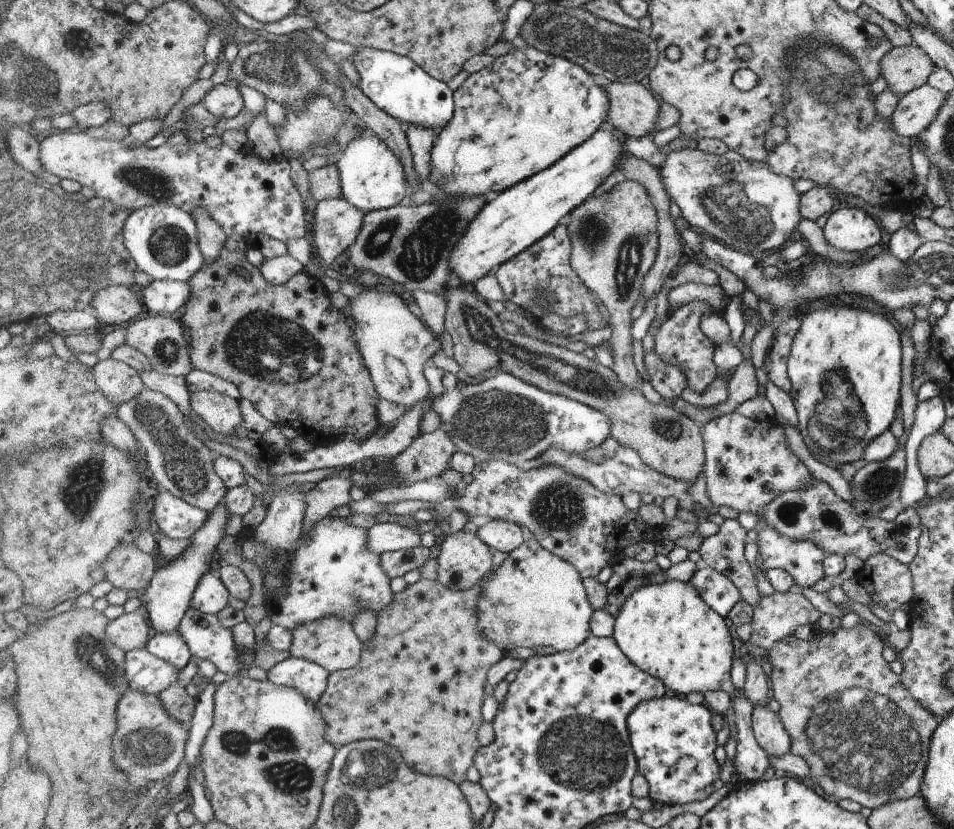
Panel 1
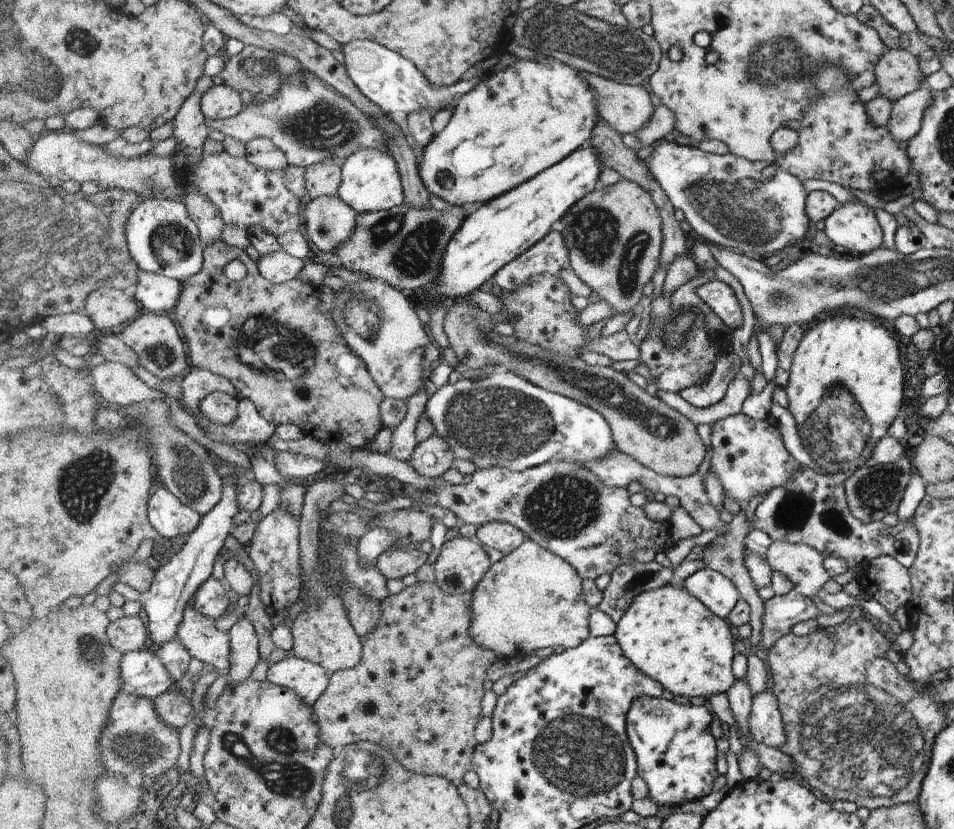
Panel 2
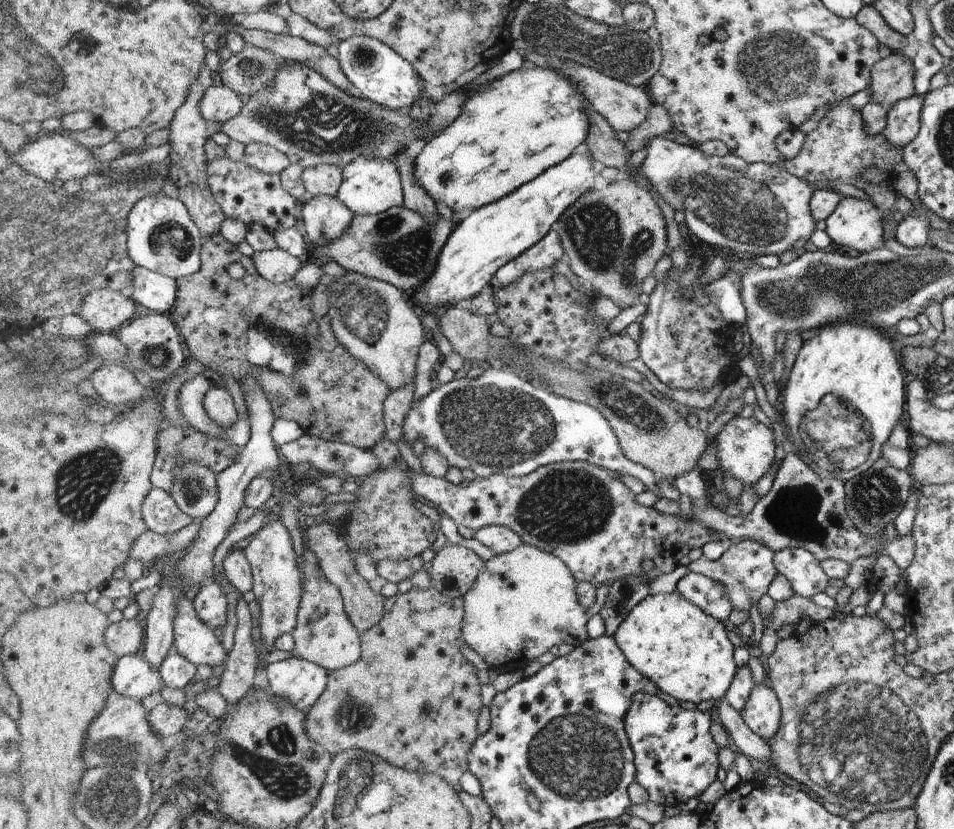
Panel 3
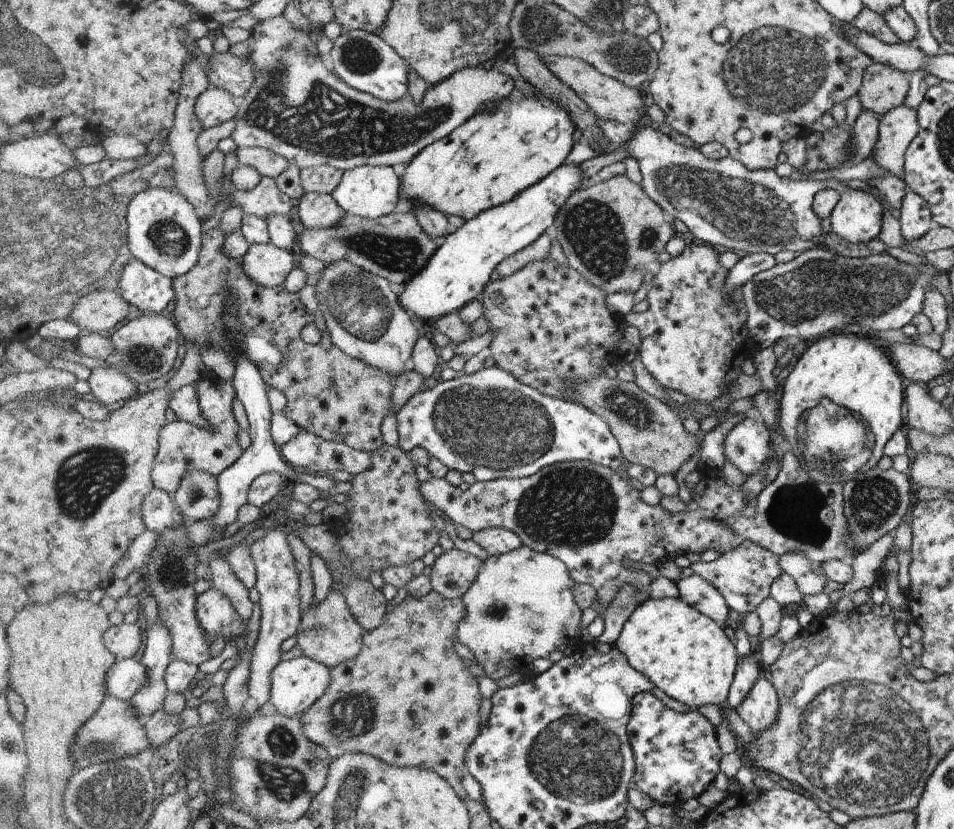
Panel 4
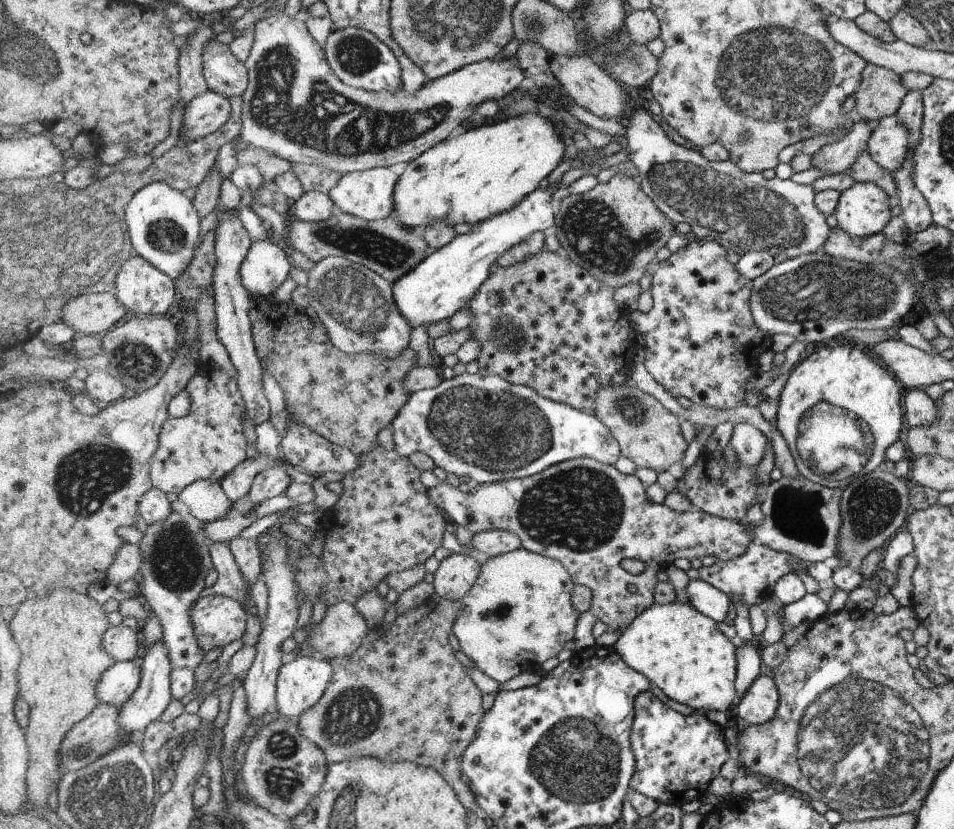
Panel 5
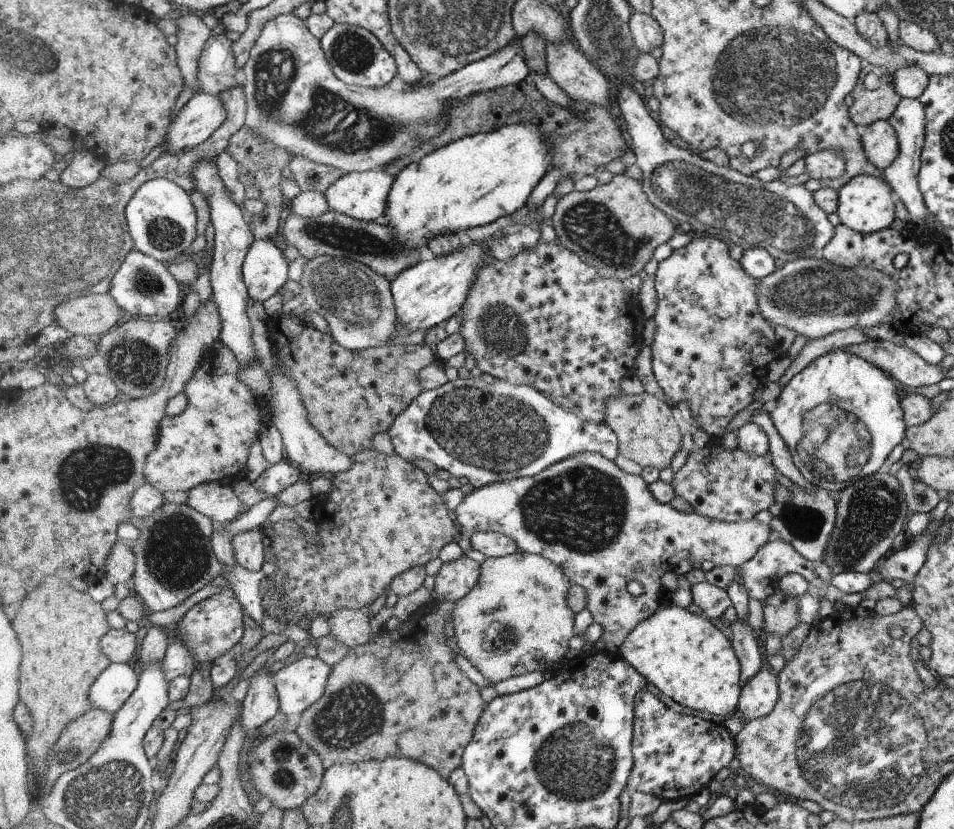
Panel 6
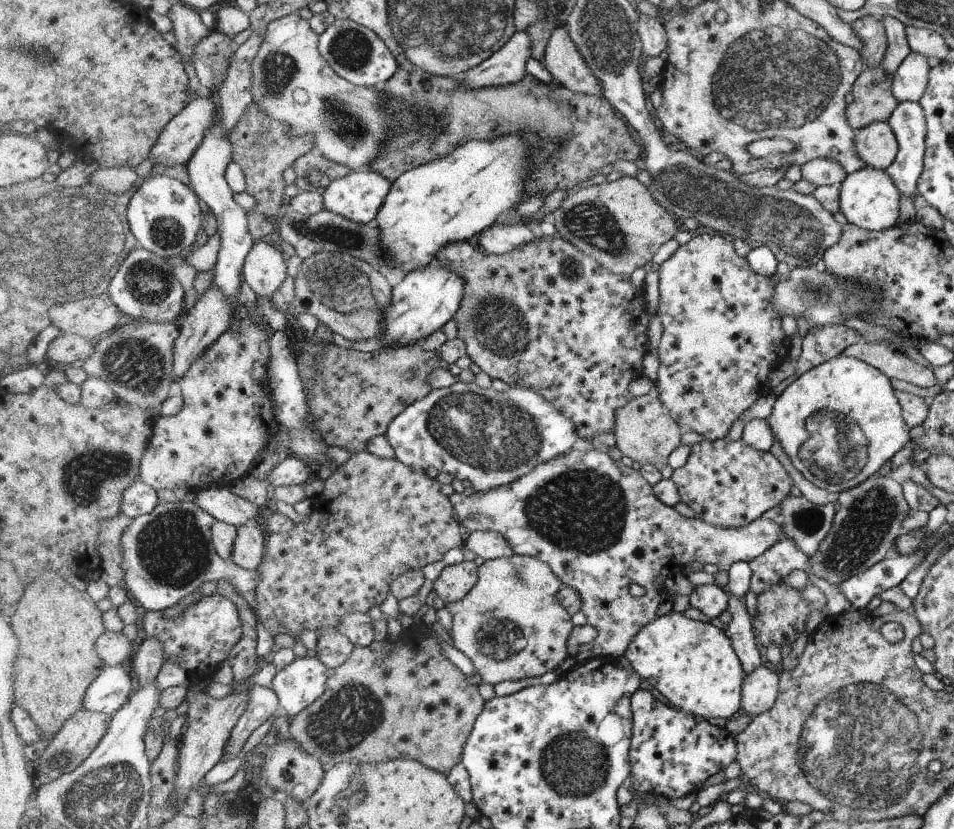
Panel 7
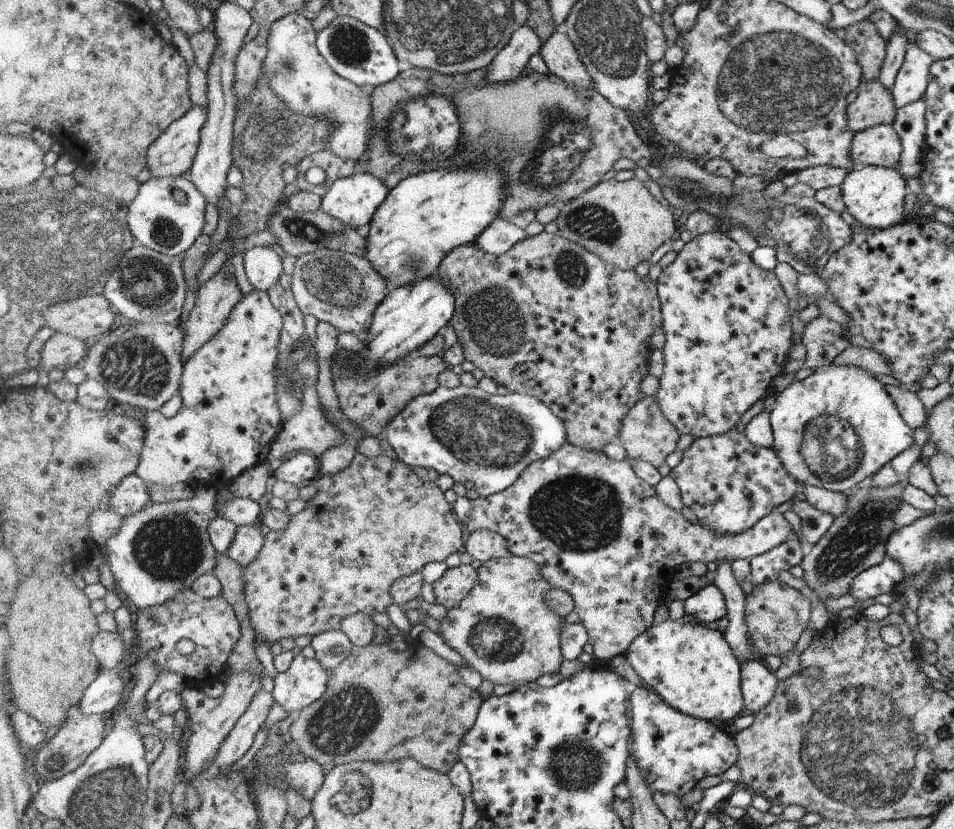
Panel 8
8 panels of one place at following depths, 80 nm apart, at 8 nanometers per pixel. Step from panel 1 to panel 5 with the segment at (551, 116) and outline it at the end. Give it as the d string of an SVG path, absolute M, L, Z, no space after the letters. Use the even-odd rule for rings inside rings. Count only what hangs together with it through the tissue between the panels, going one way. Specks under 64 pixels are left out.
M526 113L468 130L463 127L408 163L395 186L394 210L407 230L421 231L426 225L433 223L474 226L518 206L524 197L544 184L547 176L562 162L564 156L566 144L558 128L546 116L536 113Z

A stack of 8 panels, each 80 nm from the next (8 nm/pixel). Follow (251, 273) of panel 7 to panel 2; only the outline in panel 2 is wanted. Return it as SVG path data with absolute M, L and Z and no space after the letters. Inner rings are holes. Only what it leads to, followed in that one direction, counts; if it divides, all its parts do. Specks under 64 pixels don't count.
M288 250L272 252L266 256L260 256L257 261L259 274L273 284L283 284L299 277L305 264L298 260L295 254L288 254Z

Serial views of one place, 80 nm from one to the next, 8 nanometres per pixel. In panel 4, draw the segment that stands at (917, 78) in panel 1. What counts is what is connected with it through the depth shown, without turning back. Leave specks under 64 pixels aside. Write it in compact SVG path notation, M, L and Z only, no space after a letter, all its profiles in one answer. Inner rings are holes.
M873 62L863 75L863 86L856 95L864 111L873 112L880 118L890 113L891 109L896 109L904 104L911 88L909 74L904 74L902 71L882 63Z

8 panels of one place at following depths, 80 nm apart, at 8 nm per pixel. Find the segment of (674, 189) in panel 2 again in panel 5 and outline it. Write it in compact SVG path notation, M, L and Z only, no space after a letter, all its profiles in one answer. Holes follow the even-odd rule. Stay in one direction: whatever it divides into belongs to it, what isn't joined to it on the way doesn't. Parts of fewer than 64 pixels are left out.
M640 100L633 110L630 123L626 127L623 144L628 147L629 159L637 166L641 186L672 222L686 223L700 239L717 240L739 248L743 254L748 251L784 252L790 259L803 254L816 252L831 234L824 213L816 206L815 190L812 185L801 185L791 179L764 178L762 173L744 172L732 161L712 161L704 158L701 151L684 148L668 138L659 121L648 111Z

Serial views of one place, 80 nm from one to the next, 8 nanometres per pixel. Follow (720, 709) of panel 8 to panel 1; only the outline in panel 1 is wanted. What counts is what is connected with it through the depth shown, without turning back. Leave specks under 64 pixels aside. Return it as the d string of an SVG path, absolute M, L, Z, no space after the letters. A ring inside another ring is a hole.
M664 580L662 584L646 584L624 600L614 618L613 638L623 654L640 670L662 680L668 690L684 696L692 692L711 693L716 690L722 690L730 697L735 693L734 680L730 680L730 666L734 658L730 630L722 615L708 606L692 582Z

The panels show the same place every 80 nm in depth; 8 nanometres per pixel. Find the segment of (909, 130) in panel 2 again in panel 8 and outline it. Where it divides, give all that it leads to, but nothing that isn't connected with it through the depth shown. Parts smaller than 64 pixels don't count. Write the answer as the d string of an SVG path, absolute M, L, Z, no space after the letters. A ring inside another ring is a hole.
M890 124L858 132L851 144L851 156L855 168L869 165L895 166L901 153L900 138Z

